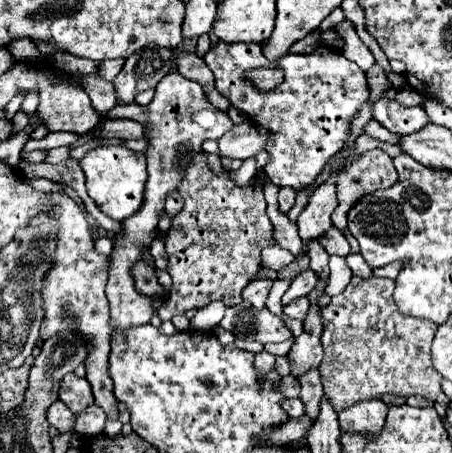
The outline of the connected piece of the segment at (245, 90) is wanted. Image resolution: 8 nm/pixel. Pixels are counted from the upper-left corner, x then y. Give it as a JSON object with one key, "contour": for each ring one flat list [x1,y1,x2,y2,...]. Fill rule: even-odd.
{"contour":[[218,41,204,55,204,63,214,73,216,91,252,123,270,131,270,163,264,167,270,181,278,187,292,187,296,191,310,185,320,175,326,161,340,151,350,131,350,121,370,97,364,71,348,61,338,49,324,44,319,45,314,53,290,53,288,57,282,57,276,65,284,69,286,77,284,83,270,93,260,93,242,79,248,69,270,67,261,44]]}

